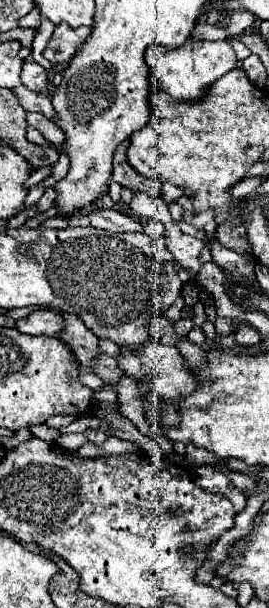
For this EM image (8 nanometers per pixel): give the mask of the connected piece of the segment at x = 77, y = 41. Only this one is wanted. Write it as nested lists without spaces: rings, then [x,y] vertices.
[[[57,25],[53,37],[49,39],[43,57],[49,59],[51,63],[69,63],[75,53],[83,47],[87,37],[91,35],[93,27],[77,27],[71,29],[69,25]]]

